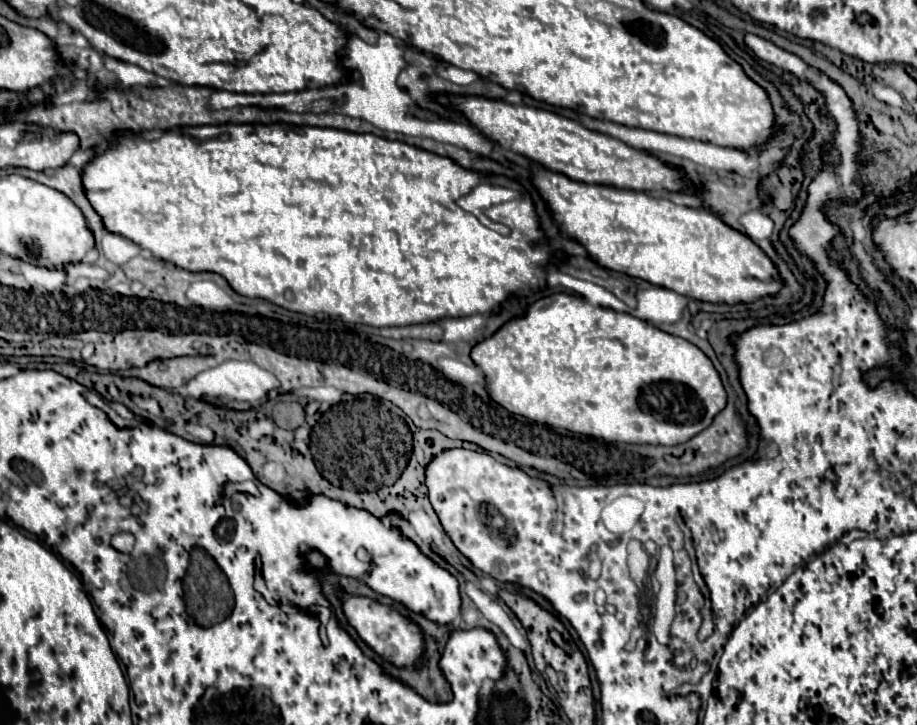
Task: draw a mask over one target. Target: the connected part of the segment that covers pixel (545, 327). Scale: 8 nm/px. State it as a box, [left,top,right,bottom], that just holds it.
[470,293,726,445]

